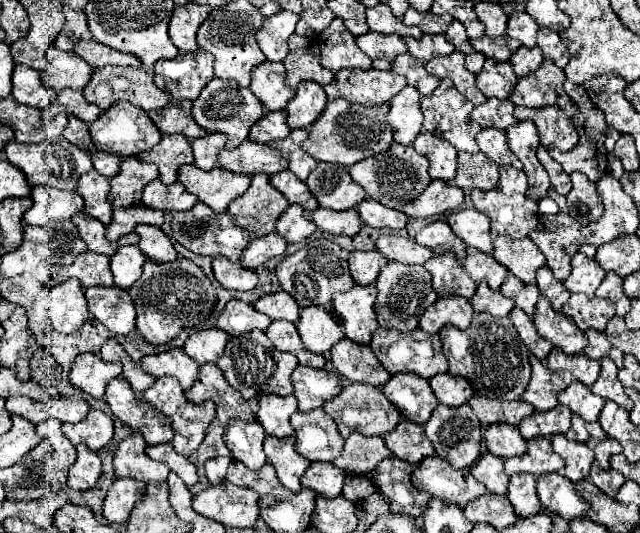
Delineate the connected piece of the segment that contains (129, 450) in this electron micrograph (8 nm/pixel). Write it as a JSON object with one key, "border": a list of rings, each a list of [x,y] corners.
{"border":[[[139,433],[129,435],[115,451],[115,459],[113,459],[115,475],[117,477],[131,477],[131,479],[137,479],[143,483],[167,481],[169,467],[163,463],[151,461],[145,455],[145,447],[147,447],[147,443],[143,441],[143,437]]]}

